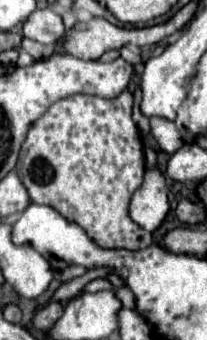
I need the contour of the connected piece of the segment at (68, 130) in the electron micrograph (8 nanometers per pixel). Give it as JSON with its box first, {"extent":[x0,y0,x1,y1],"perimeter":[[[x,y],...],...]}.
{"extent":[18,89,152,251],"perimeter":[[[128,89],[114,99],[70,95],[56,101],[30,125],[18,159],[18,175],[30,199],[78,223],[102,249],[138,251],[152,245],[152,235],[128,215],[130,197],[140,187],[144,169],[144,149],[132,121]]]}

